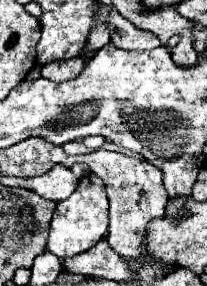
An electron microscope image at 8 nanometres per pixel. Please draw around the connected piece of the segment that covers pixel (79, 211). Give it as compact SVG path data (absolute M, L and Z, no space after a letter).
M89 173L79 181L76 191L68 199L64 199L56 205L56 211L52 215L50 229L48 229L48 245L46 247L56 257L68 259L68 257L74 257L78 253L92 249L104 237L106 229L108 229L106 187L102 179Z

